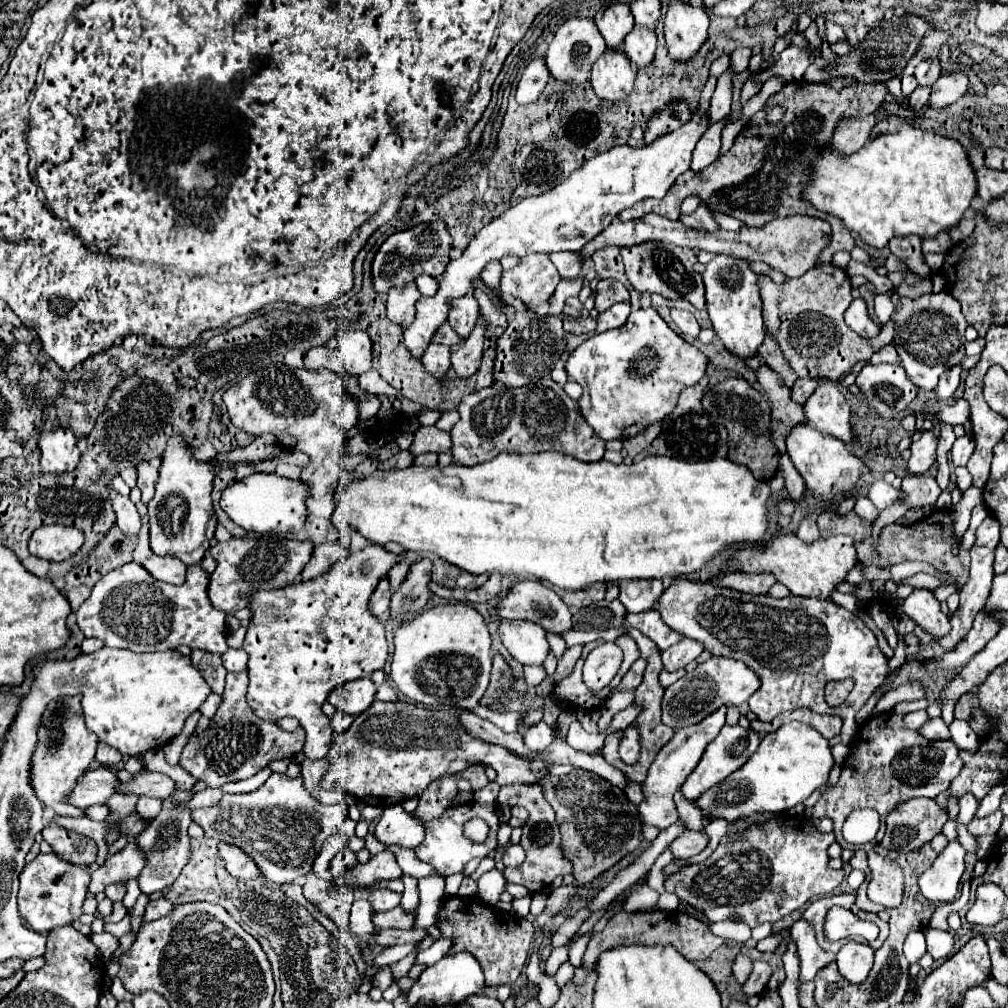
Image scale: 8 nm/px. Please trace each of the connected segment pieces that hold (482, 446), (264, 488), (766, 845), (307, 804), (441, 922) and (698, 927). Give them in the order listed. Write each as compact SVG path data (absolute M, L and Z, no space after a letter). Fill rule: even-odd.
M549 377L537 381L537 385L525 385L517 389L495 383L487 389L473 391L461 399L457 411L459 421L451 429L451 451L453 461L459 465L479 465L503 451L561 451L583 461L601 461L605 455L605 441L599 439L585 421L577 401L569 399L563 387Z
M253 473L227 487L221 495L219 505L229 519L233 519L237 525L241 525L247 531L287 533L303 527L307 517L307 507L305 507L307 495L309 495L309 487L301 481L291 481L285 477L277 477L273 473Z
M771 819L771 821L763 823L763 825L753 825L753 827L749 827L743 835L737 837L737 841L735 841L733 845L721 841L721 845L715 849L715 853L713 853L707 861L697 863L697 865L689 865L689 867L681 869L679 873L667 877L667 879L665 879L665 889L667 889L669 893L675 893L679 899L687 901L689 905L701 909L711 921L725 921L725 919L731 919L733 915L741 915L741 921L745 921L749 927L757 927L757 925L761 925L761 923L773 923L773 921L783 919L785 915L791 915L793 911L801 909L803 905L807 905L809 901L813 901L813 899L817 899L817 897L827 897L827 895L835 893L835 889L841 885L841 881L843 881L843 869L841 869L841 871L835 871L835 869L829 869L829 865L827 865L827 863L829 863L829 853L827 853L827 849L829 849L829 845L831 845L833 841L835 841L835 835L833 835L833 833L819 833L809 819L807 819L807 821L799 821L799 823L795 823L793 819Z
M271 773L271 777L253 793L223 795L219 807L193 811L193 821L203 827L207 837L241 847L253 857L263 877L279 885L293 883L297 877L309 873L323 841L329 835L339 833L345 819L347 805L323 805L307 793L301 775L289 779L281 773Z
M445 897L437 915L437 927L441 929L443 937L455 941L451 953L469 951L475 959L479 959L487 987L497 987L505 983L513 985L519 979L535 933L531 921L489 907L487 903L479 901L479 897Z
M637 911L637 913L615 913L607 927L593 935L593 939L587 945L585 951L585 963L587 971L595 971L595 961L599 953L613 949L613 945L631 945L631 943L645 943L645 945L673 945L685 959L689 961L701 961L707 959L717 947L721 947L723 939L713 935L711 929L701 923L699 919L683 913L683 911Z

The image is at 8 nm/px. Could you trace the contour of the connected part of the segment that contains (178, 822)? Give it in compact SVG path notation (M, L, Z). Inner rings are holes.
M169 807L169 809L163 809L159 817L155 817L136 838L139 847L145 850L147 859L147 869L143 869L139 875L139 887L143 893L151 895L165 889L179 877L181 869L187 865L191 857L191 843L187 833L189 823L191 823L191 811L187 807Z

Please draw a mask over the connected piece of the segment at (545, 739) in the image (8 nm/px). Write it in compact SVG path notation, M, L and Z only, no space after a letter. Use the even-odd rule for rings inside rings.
M537 723L533 727L527 729L527 733L523 735L525 743L529 745L529 749L535 749L535 751L541 751L541 749L547 749L547 745L553 741L553 729L547 725L547 723Z

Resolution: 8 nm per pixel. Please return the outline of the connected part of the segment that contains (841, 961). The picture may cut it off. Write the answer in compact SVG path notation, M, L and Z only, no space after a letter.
M849 941L837 953L837 965L839 965L839 973L847 981L853 981L853 983L865 981L873 965L873 949L863 943Z

